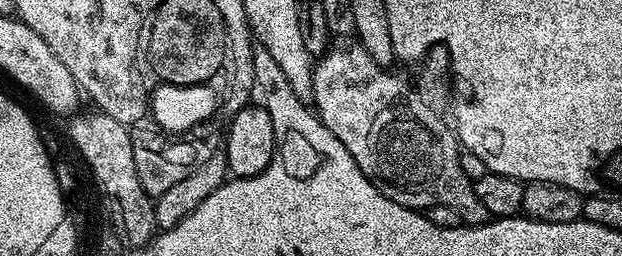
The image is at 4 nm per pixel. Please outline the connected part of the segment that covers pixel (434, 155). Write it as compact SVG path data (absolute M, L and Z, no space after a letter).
M359 46L353 48L336 48L325 51L324 55L315 61L312 69L312 99L314 111L320 121L350 150L350 158L358 162L362 174L386 198L398 202L407 208L427 210L435 203L450 206L458 210L461 221L465 224L486 224L490 217L486 206L478 198L474 187L473 177L464 173L460 165L461 145L451 127L443 124L441 117L426 102L422 102L420 93L411 83L399 80L388 73L389 69L383 64L374 62L370 54Z

